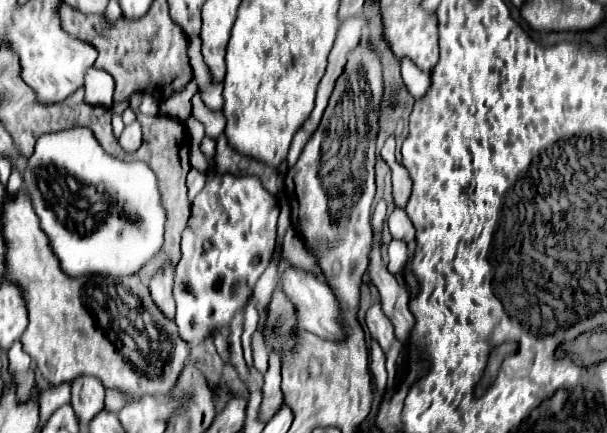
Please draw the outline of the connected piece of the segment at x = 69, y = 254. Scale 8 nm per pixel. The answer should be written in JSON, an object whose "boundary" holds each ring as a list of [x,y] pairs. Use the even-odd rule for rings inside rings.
{"boundary":[[[77,126],[41,136],[33,156],[27,162],[23,180],[27,192],[31,194],[33,208],[41,220],[41,228],[53,244],[53,252],[61,260],[61,270],[69,276],[131,276],[139,272],[149,260],[153,260],[163,246],[167,214],[161,204],[153,170],[145,162],[123,162],[109,156],[97,144],[89,128]]]}

